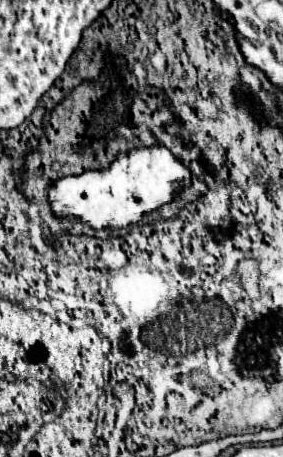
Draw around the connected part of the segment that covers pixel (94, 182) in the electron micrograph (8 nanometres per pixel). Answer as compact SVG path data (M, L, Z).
M148 147L134 149L126 155L120 155L104 171L84 171L78 177L64 177L50 187L52 211L58 217L76 215L84 219L90 227L126 227L138 223L144 213L158 209L164 203L170 203L178 189L188 183L190 171L166 147Z

